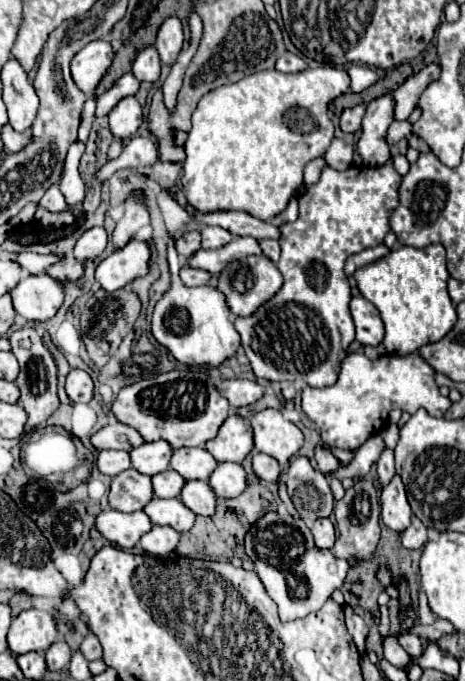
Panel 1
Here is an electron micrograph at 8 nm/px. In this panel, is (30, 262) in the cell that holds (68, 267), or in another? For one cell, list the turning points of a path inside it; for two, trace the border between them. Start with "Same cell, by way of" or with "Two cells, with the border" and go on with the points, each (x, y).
Two cells, with the border (43, 274), (44, 269), (46, 267), (49, 267), (50, 265), (53, 265), (54, 263), (57, 263), (57, 260), (59, 258)

